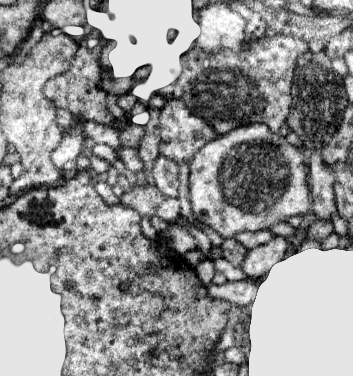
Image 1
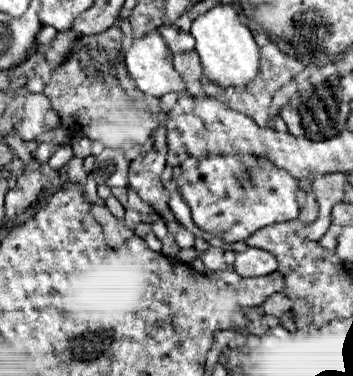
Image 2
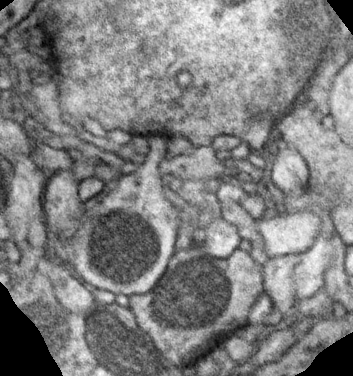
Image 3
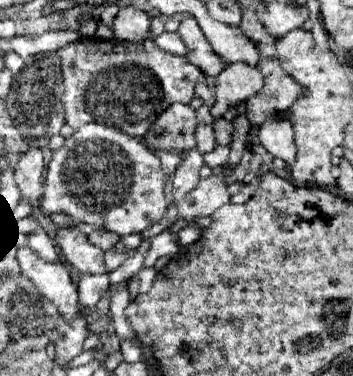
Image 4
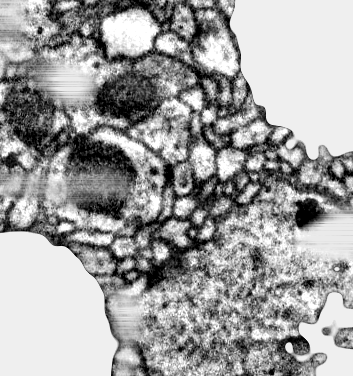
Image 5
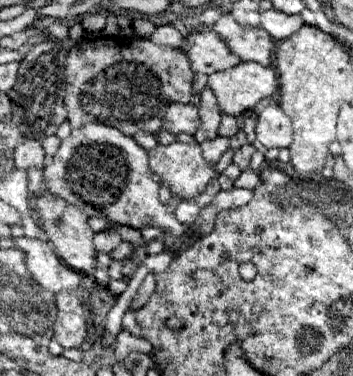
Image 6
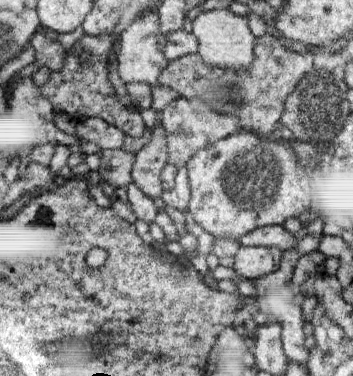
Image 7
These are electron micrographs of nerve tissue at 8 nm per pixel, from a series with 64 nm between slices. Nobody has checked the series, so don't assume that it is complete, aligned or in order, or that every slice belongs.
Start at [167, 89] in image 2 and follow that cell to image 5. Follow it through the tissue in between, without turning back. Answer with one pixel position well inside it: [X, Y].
[213, 50]

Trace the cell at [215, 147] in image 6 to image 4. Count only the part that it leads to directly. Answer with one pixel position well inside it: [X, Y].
[217, 158]

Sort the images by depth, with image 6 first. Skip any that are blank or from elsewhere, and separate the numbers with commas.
6, 3, 4, 1, 5, 7, 2

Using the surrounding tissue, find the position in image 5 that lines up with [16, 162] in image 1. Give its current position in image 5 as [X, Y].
[336, 162]

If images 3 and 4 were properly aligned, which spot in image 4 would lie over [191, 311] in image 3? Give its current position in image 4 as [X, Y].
[113, 81]

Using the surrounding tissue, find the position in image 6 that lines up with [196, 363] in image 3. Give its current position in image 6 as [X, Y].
[86, 36]

